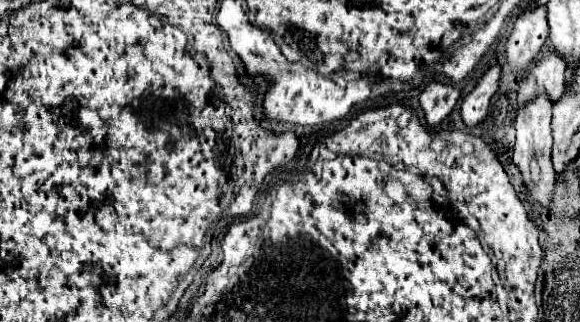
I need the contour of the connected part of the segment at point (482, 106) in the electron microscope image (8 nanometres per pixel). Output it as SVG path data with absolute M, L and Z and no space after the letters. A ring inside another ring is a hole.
M492 67L484 73L484 77L478 81L478 85L464 97L462 101L462 121L466 127L476 127L482 123L488 115L490 99L498 91L498 79L500 79L500 67Z

